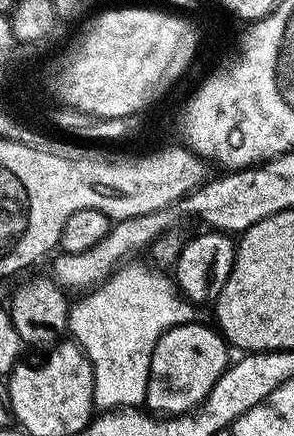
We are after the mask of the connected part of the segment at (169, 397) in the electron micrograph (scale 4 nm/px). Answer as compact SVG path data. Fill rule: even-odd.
M185 322L159 336L151 356L144 405L157 416L180 416L196 411L231 365L230 347L212 325Z

